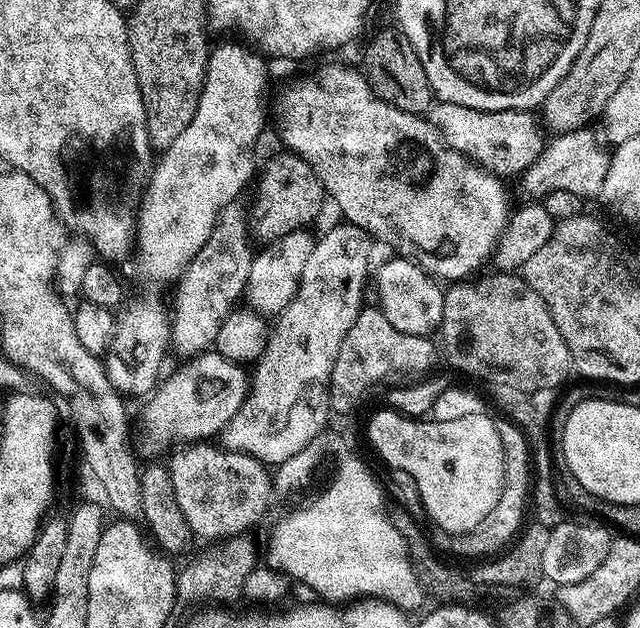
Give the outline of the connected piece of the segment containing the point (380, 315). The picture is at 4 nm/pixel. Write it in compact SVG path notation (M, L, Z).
M379 308L361 309L358 320L346 332L342 340L342 348L338 348L338 356L334 360L334 368L328 385L328 405L333 411L348 414L360 402L360 397L371 386L379 384L383 378L391 374L420 374L428 370L438 358L438 346L431 337L410 332L398 332L390 320Z

